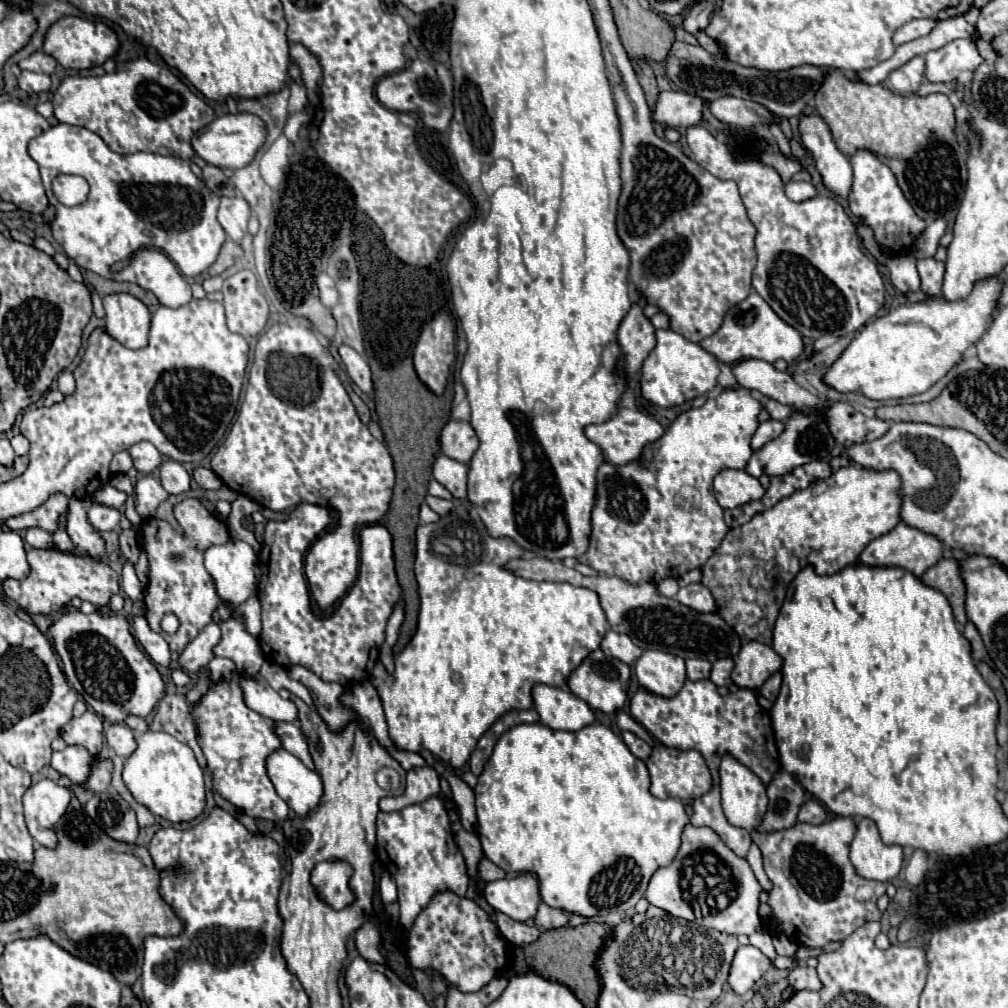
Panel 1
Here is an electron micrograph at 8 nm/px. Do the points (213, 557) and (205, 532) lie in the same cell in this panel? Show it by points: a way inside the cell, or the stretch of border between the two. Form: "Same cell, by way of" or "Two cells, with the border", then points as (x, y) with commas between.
Two cells, with the border (224, 603), (223, 598), (217, 591), (215, 580), (205, 567), (204, 553), (210, 546), (225, 545), (232, 539)

